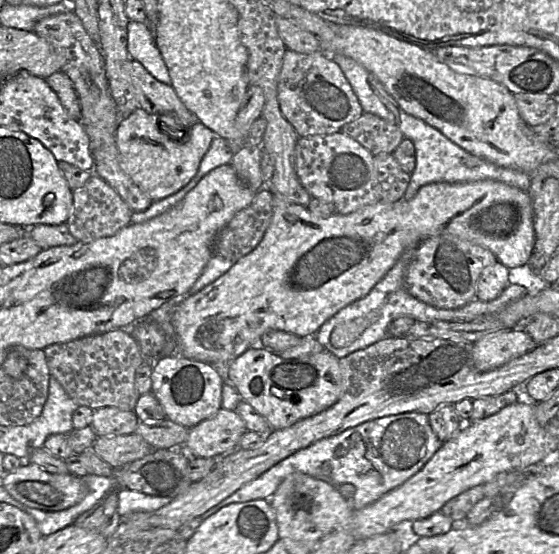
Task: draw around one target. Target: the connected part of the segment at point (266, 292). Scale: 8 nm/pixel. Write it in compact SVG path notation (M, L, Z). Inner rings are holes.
M480 180L475 182L446 183L435 182L422 186L417 194L410 200L400 200L394 203L378 202L365 206L350 214L334 214L327 218L321 218L311 213L307 207L284 200L280 195L272 192L273 216L261 242L249 254L239 259L224 275L210 283L202 290L187 294L173 313L172 324L174 326L178 341L179 353L184 357L209 363L211 365L219 362L231 362L250 348L261 348L261 337L271 330L292 333L300 338L312 337L319 328L337 312L344 307L366 296L372 288L386 275L394 266L402 253L410 247L417 247L423 240L449 235L457 237L489 249L499 262L513 268L526 265L532 255L535 244L535 233L533 225L533 207L528 192L495 180Z

